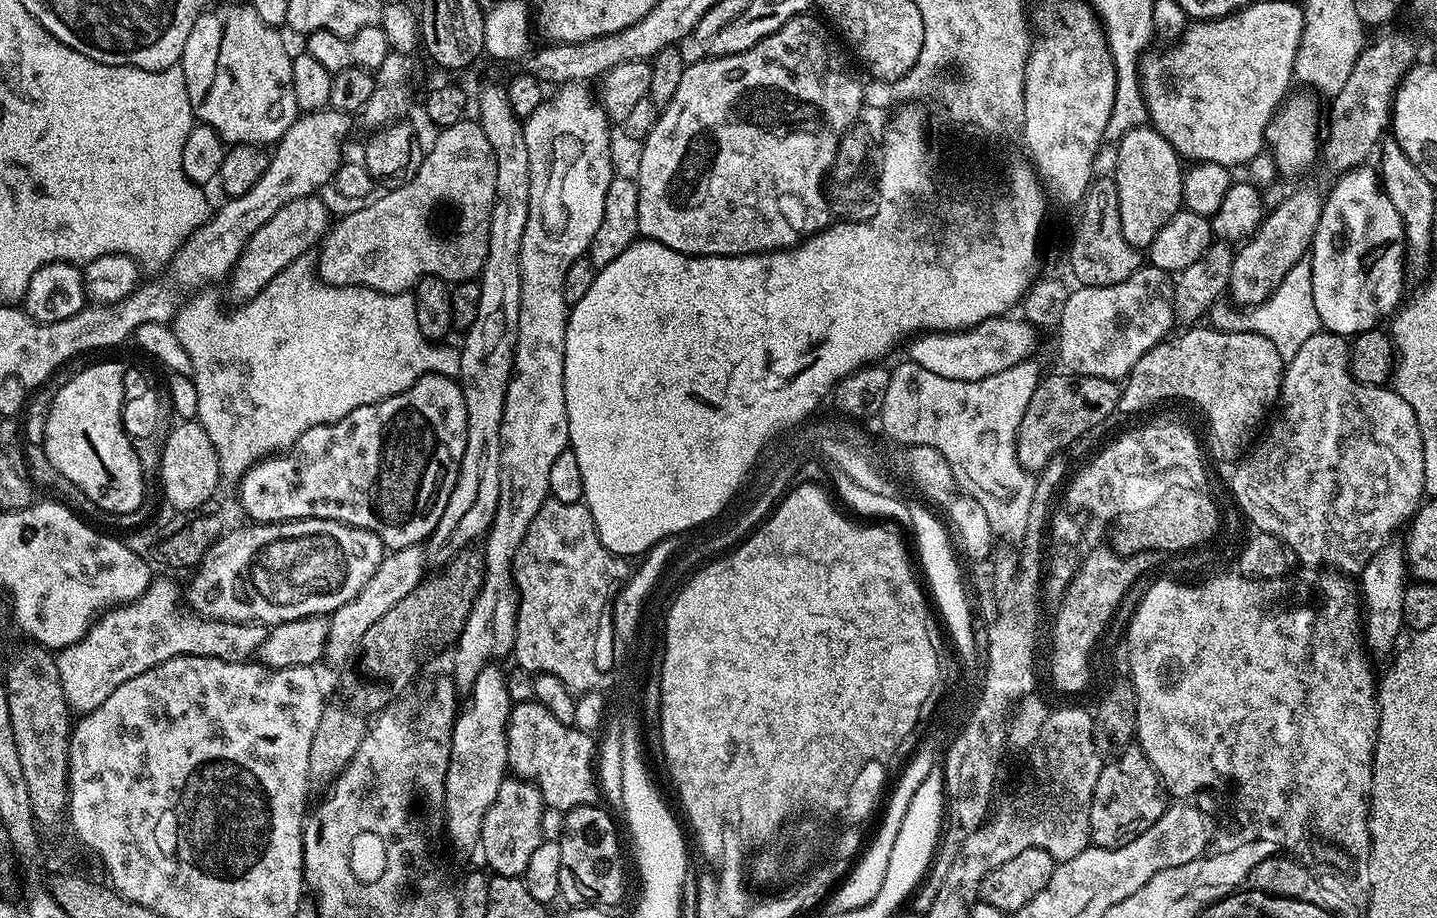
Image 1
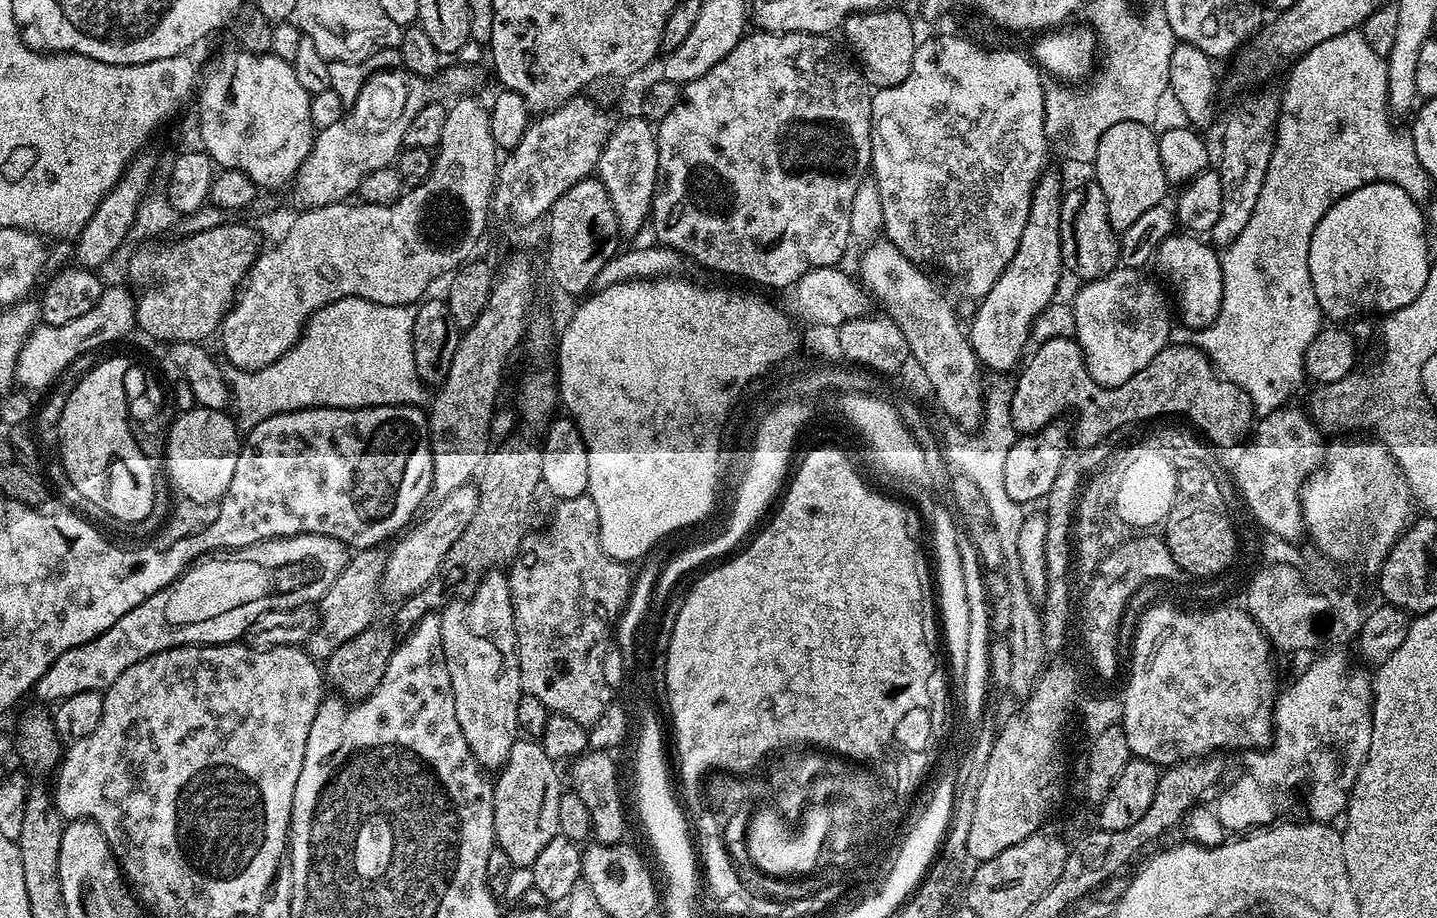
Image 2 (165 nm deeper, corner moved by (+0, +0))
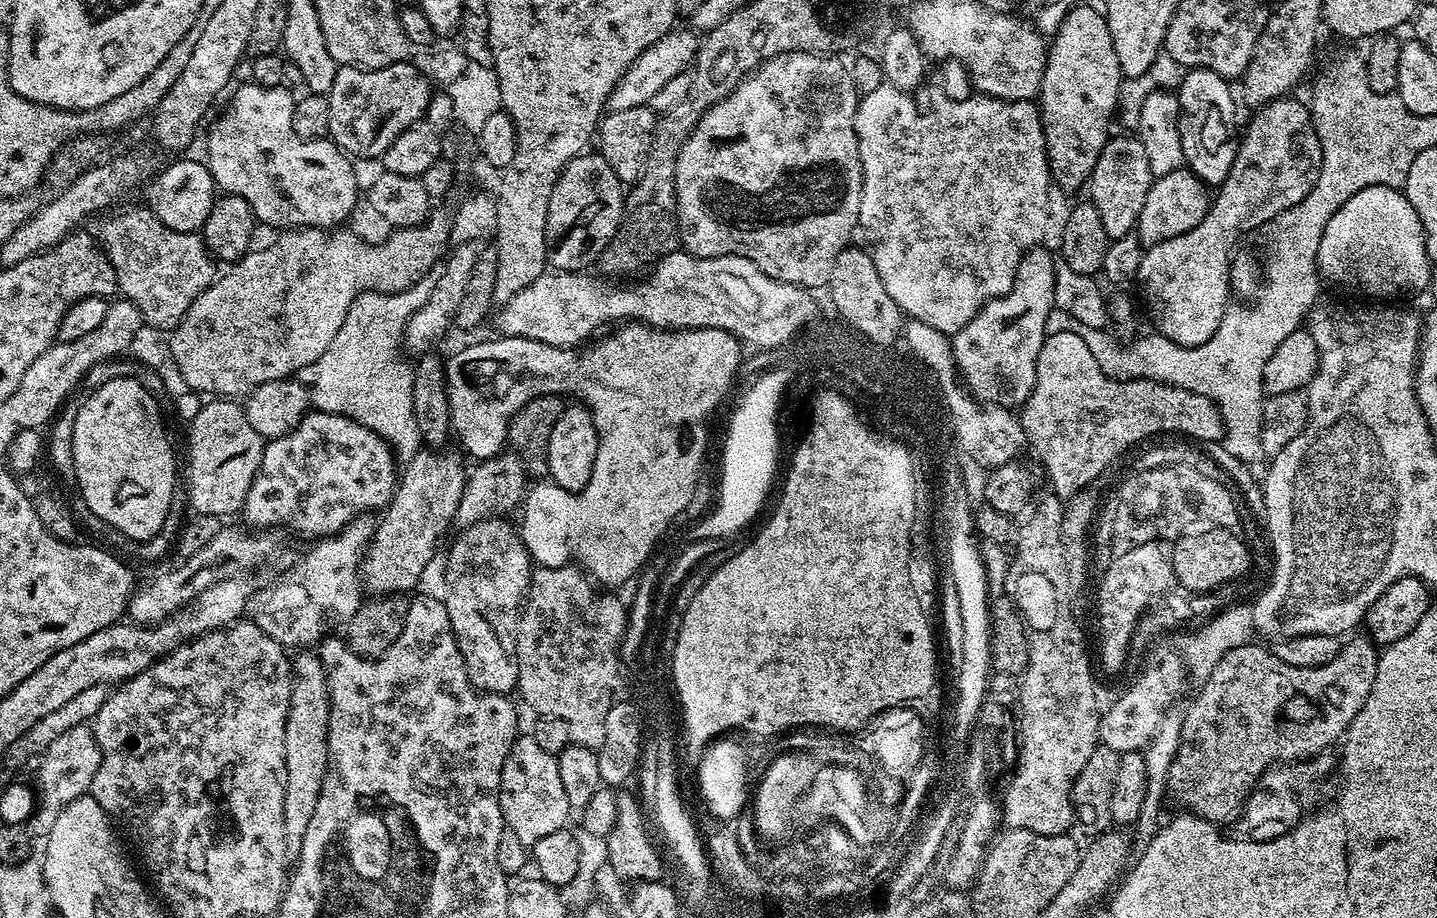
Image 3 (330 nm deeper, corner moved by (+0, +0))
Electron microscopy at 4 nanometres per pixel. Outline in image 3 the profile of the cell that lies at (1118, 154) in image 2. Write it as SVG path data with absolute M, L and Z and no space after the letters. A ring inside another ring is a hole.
M1132 134L1113 135L1109 138L1102 154L1098 154L1098 162L1094 166L1090 181L1090 202L1102 218L1102 226L1106 226L1109 241L1115 242L1123 236L1133 235L1138 218L1142 214L1142 206L1146 203L1146 194L1150 194L1153 179L1150 162L1146 162L1146 150L1142 150L1139 138Z

